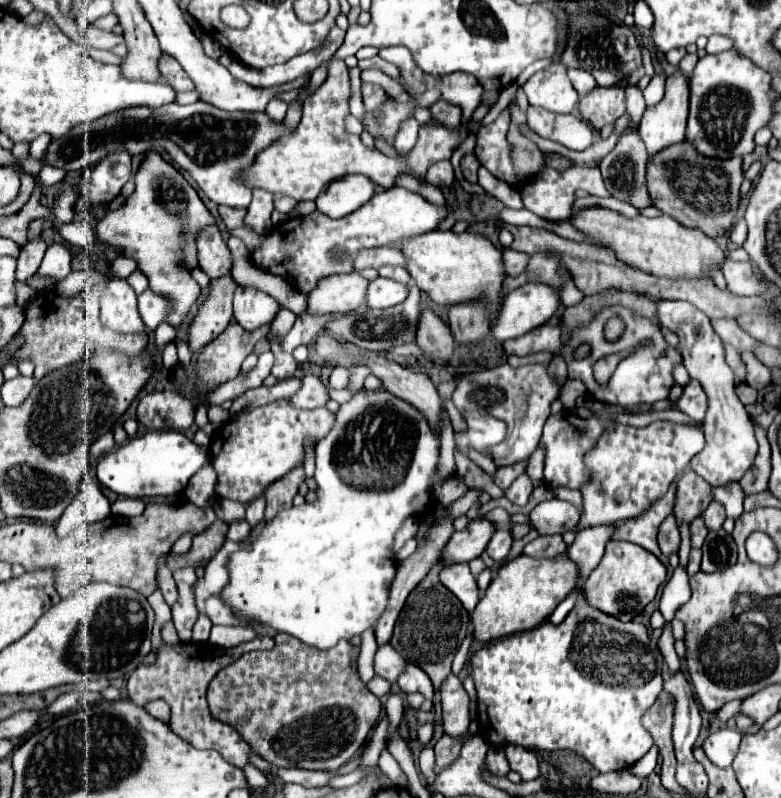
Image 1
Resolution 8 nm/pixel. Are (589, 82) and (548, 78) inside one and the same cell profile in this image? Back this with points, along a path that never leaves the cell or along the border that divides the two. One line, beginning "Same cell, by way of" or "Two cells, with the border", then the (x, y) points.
Two cells, with the border (568, 68), (569, 79), (571, 80), (571, 83), (573, 84), (573, 87), (575, 88), (575, 91), (577, 91), (578, 96), (580, 98)

